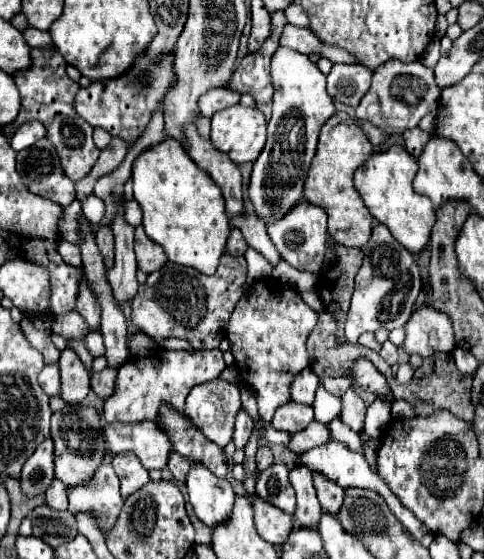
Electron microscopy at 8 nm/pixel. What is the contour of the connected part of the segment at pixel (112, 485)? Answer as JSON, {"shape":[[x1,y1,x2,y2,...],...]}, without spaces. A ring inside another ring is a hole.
{"shape":[[111,453,103,457,103,465,95,471,95,477,83,485,69,487,69,509,75,511,95,511,99,515,101,527,107,533,115,523,123,497,119,493,119,479,111,465]]}

